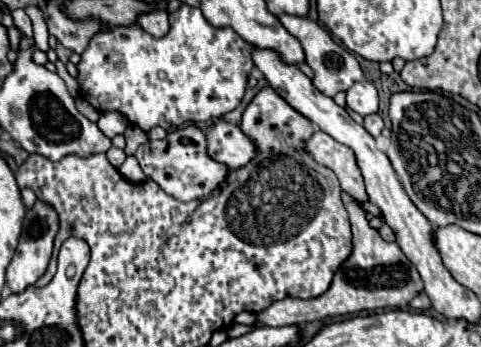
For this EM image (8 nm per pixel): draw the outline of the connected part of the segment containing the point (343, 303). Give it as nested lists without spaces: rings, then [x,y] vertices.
[[[347,193],[341,195],[345,209],[351,219],[353,231],[353,251],[337,269],[331,287],[315,297],[315,299],[293,299],[287,297],[279,303],[273,303],[267,311],[257,313],[257,325],[271,325],[271,327],[285,327],[285,325],[301,325],[317,319],[349,315],[359,311],[375,311],[375,309],[407,309],[411,299],[423,291],[423,283],[419,273],[415,271],[413,263],[403,255],[397,243],[387,243],[381,239],[377,229],[371,229],[365,211],[355,203],[353,197]]]

